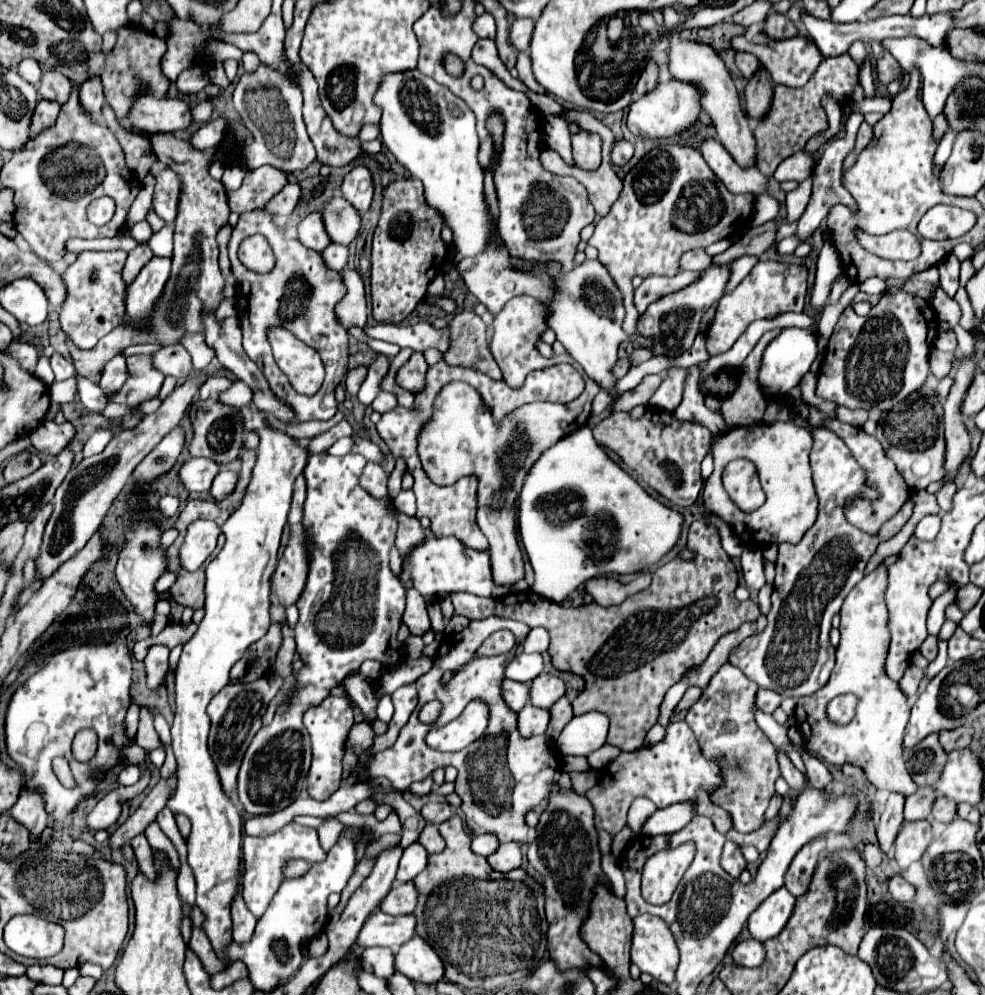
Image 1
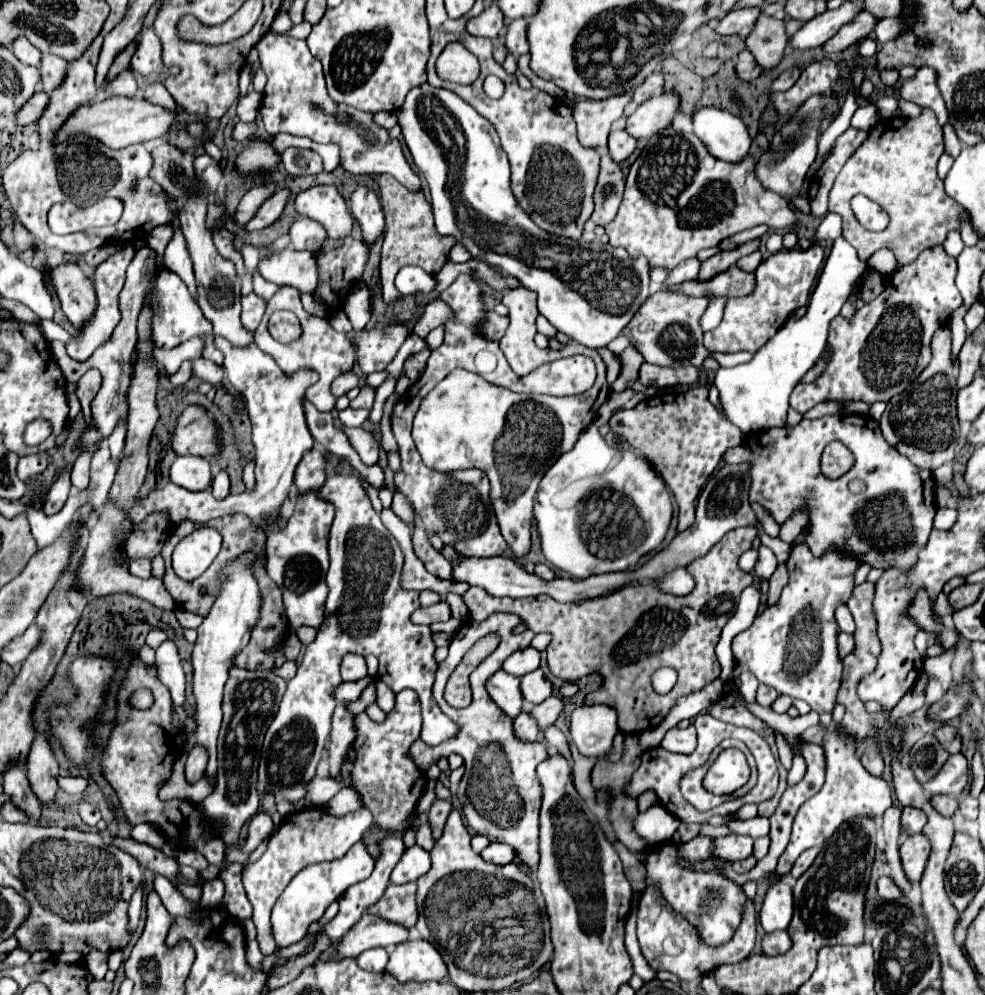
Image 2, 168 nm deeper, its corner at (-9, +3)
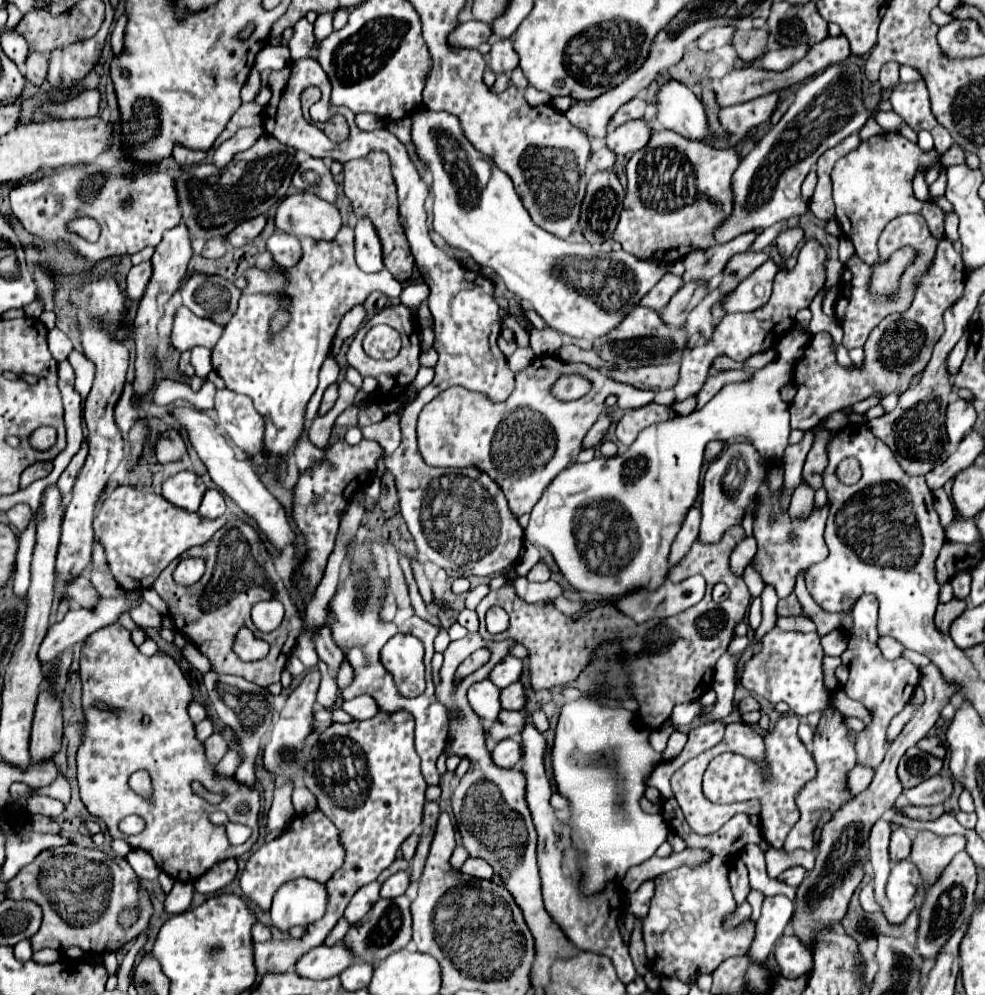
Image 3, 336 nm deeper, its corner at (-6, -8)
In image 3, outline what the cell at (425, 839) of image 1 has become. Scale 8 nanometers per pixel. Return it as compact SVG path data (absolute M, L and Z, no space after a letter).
M419 831L413 833L413 837L409 837L409 841L405 841L405 845L401 845L401 851L403 851L403 859L405 861L411 861L415 851L417 851L417 843L419 843Z

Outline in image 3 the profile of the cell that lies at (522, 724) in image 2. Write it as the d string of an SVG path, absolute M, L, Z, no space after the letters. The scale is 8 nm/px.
M503 739L495 745L491 755L499 767L517 767L519 761L523 759L521 741L519 739Z

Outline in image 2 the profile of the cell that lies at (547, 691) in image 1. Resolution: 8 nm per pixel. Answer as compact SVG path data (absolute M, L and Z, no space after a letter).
M534 670L526 676L522 676L520 680L520 692L524 696L526 702L530 704L538 704L538 702L544 702L548 696L552 696L552 684L544 678L542 670Z

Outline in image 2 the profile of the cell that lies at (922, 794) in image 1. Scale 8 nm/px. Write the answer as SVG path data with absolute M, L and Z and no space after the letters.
M902 808L902 820L900 820L900 832L902 836L912 836L922 832L926 824L926 816L916 808Z

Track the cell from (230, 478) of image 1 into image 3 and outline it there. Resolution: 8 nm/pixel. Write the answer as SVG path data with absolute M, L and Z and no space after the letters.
M207 489L207 491L205 491L205 497L203 497L203 501L201 501L199 513L205 515L205 519L221 517L221 515L225 513L225 499L223 499L221 491L217 491L217 489Z

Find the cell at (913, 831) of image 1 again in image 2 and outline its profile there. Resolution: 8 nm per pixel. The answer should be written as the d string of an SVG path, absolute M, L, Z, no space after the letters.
M914 834L908 836L902 846L900 846L900 860L902 860L902 870L906 874L906 878L914 884L920 882L926 860L928 860L928 838L924 838L922 834Z

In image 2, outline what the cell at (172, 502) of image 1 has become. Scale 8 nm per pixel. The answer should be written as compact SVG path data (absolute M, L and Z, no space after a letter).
M166 514L148 516L144 520L140 532L130 532L126 546L124 546L126 556L130 560L136 560L136 558L150 558L152 560L154 556L160 554L166 534L168 534Z

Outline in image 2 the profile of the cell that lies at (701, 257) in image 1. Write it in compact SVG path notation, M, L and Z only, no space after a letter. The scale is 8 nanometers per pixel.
M696 258L684 260L680 266L676 266L676 270L672 270L668 274L668 278L662 284L662 290L672 290L672 286L680 286L680 282L688 282L694 280L696 274L700 270L700 262Z

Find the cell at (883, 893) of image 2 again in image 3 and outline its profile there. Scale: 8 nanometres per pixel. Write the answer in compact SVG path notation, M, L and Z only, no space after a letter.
M867 885L867 887L863 887L863 889L861 889L859 901L861 901L861 907L863 907L867 913L881 911L881 905L875 901L875 893L873 893L873 887L871 887L871 885Z

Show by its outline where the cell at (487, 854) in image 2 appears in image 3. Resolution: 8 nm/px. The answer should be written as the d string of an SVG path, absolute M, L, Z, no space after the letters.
M469 857L463 863L461 871L467 873L467 875L473 875L473 877L479 877L479 879L491 879L495 875L493 867L485 859L473 859L473 857Z

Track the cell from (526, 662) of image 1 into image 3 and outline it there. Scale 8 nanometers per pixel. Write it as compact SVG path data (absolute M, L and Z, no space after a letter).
M509 655L499 665L493 667L493 671L489 673L489 679L495 685L499 685L499 689L503 689L503 687L519 681L521 673L523 673L523 661L517 659L517 657L513 657L513 655Z

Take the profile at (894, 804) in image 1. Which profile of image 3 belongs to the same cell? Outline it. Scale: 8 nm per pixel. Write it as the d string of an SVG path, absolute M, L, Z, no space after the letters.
M879 819L869 835L869 861L875 871L875 895L881 901L881 905L887 905L885 897L885 885L889 877L889 837L891 837L891 825L885 819Z

